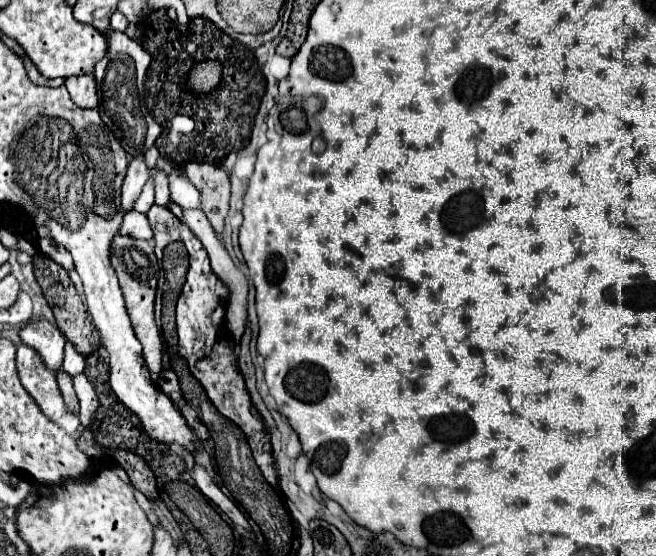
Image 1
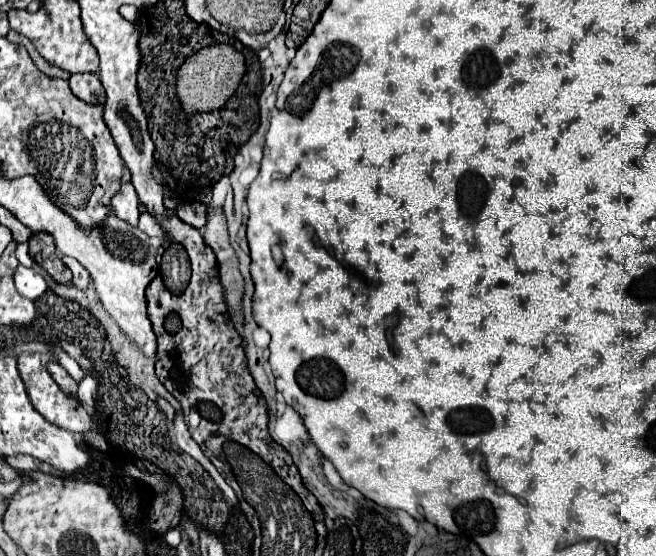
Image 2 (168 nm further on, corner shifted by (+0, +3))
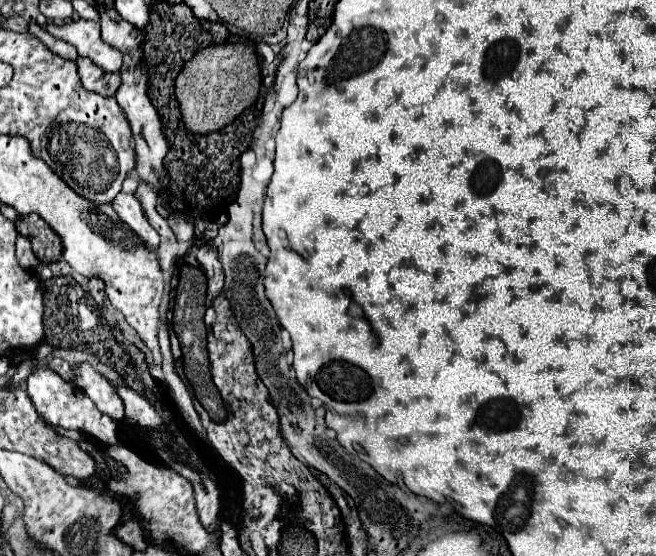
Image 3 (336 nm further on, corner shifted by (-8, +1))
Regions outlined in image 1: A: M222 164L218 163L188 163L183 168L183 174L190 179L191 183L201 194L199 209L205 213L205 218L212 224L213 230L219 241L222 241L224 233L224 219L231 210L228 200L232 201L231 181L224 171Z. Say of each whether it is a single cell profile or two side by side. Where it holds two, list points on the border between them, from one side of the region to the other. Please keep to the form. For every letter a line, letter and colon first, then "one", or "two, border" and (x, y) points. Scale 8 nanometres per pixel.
A: one

